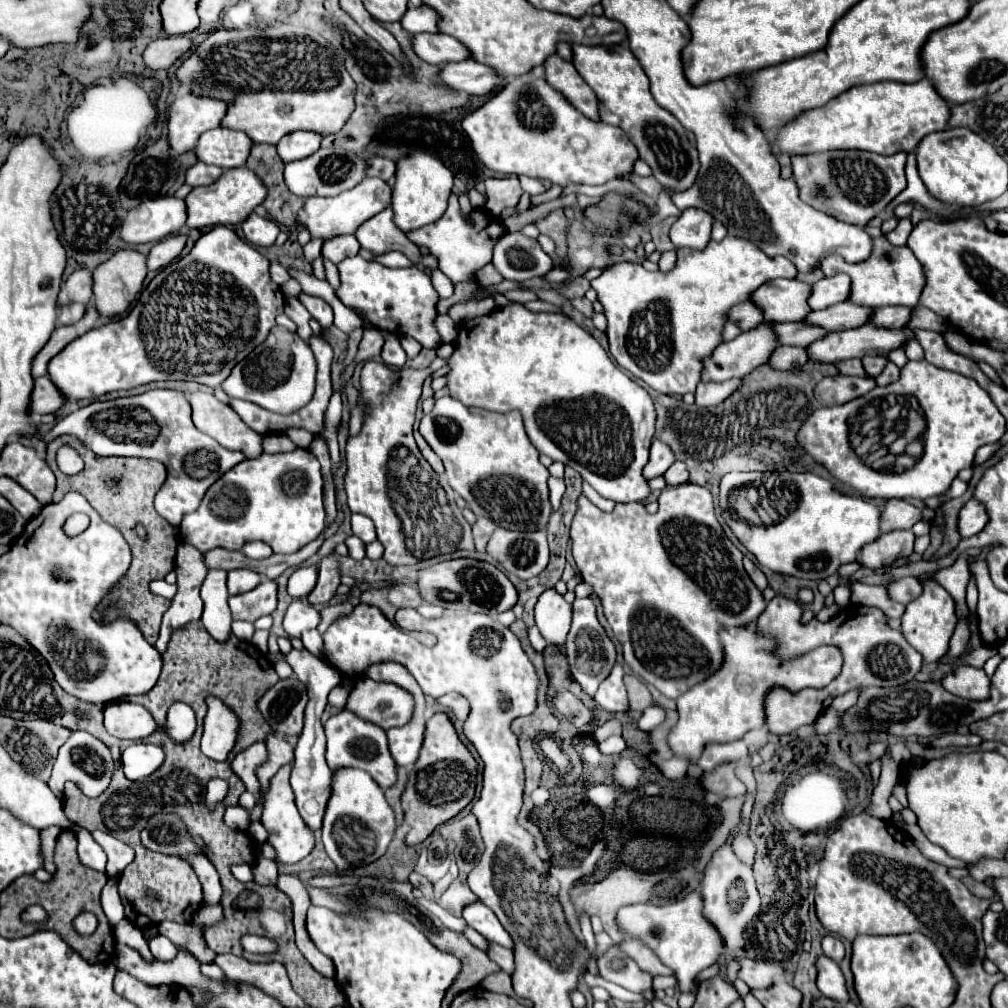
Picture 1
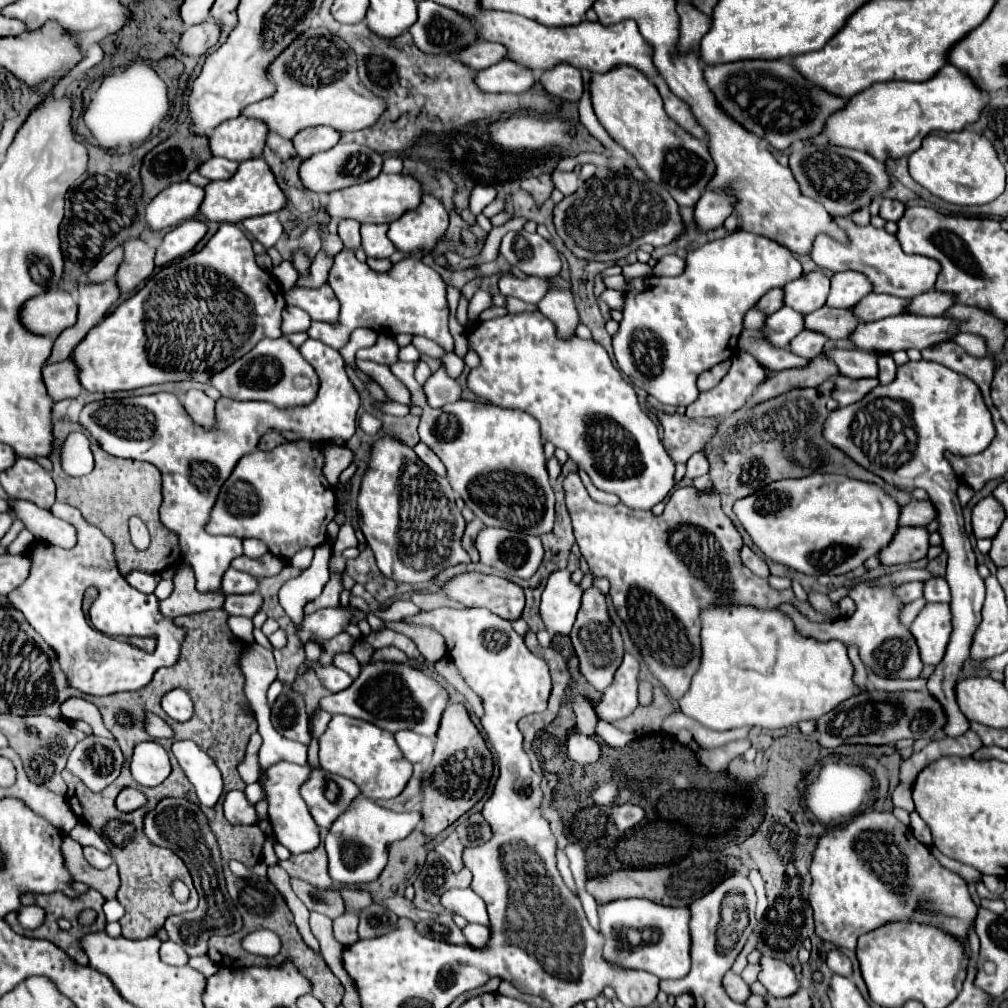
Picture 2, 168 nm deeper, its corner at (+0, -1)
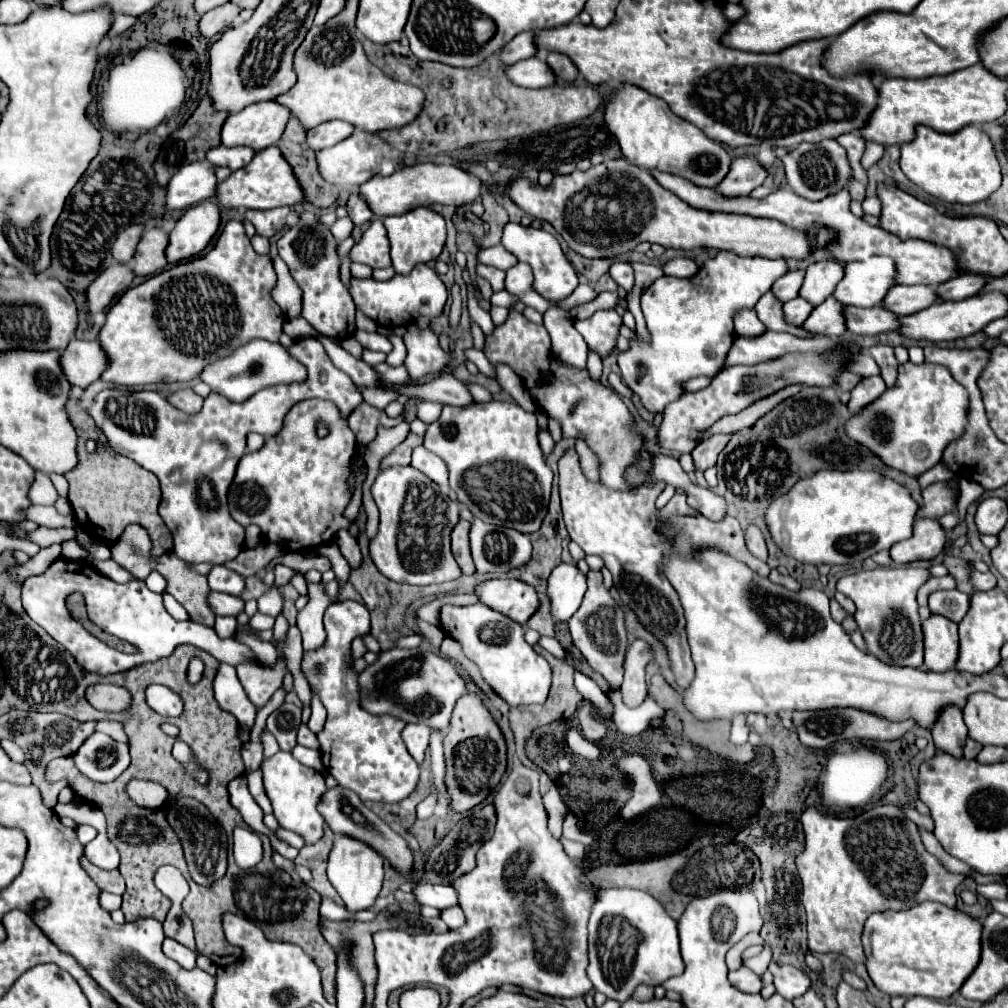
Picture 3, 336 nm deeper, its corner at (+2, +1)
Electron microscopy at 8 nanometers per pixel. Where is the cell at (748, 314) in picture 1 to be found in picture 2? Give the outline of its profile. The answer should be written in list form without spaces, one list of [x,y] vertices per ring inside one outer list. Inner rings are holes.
[[[774,288],[770,290],[758,304],[758,308],[764,310],[764,314],[774,314],[776,310],[780,310],[784,306],[784,288]]]

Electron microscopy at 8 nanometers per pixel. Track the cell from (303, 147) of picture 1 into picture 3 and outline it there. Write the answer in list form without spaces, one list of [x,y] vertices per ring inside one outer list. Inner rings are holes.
[[[330,120],[330,122],[322,122],[316,128],[310,128],[306,132],[306,140],[308,146],[312,150],[324,150],[330,148],[334,144],[338,144],[340,140],[348,138],[354,132],[354,128],[342,120]]]

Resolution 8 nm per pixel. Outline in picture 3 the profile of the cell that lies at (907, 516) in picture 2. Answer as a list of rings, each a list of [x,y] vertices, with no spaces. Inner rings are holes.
[[[946,482],[930,484],[928,488],[922,490],[922,504],[916,516],[918,518],[928,516],[936,520],[954,510],[954,498],[956,498],[956,492]]]

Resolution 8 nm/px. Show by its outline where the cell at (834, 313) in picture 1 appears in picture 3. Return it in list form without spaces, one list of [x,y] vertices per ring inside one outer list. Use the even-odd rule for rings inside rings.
[[[892,286],[882,300],[882,308],[888,308],[892,314],[906,316],[920,312],[936,302],[932,286]]]

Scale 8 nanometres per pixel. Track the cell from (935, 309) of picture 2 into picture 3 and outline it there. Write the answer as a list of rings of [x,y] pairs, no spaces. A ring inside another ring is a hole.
[[[958,274],[952,280],[940,284],[936,288],[936,298],[938,300],[964,300],[980,292],[980,288],[986,284],[982,276],[976,274]]]

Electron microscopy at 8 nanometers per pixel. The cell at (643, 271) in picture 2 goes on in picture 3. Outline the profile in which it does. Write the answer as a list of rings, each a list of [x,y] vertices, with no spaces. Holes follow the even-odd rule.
[[[615,261],[610,266],[610,276],[627,293],[632,290],[634,286],[634,272],[628,263]]]

